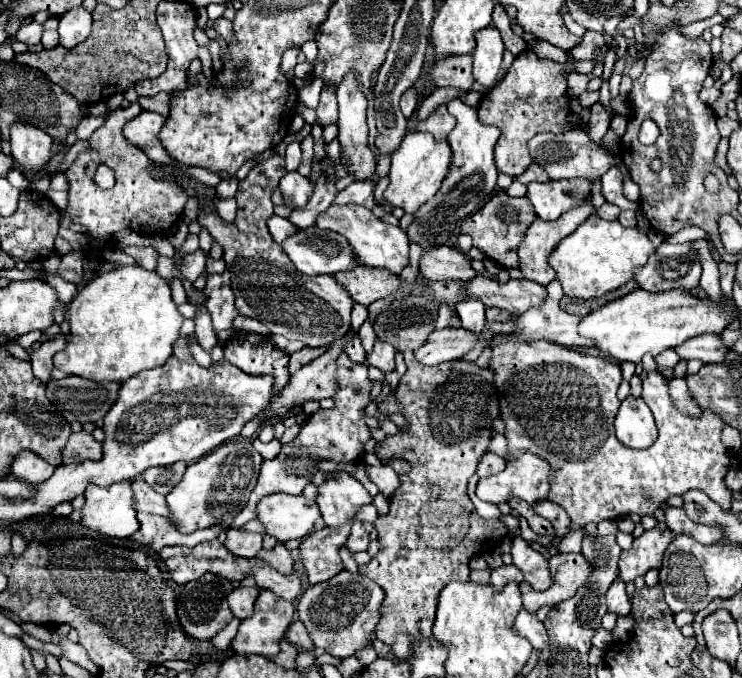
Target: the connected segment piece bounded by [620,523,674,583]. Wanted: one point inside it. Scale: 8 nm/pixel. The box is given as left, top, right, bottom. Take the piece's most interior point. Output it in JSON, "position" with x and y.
{"position":[646,553]}

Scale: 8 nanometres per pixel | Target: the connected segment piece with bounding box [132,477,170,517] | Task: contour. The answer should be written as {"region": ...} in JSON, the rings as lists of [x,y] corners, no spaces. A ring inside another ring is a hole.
{"region":[[[142,477],[132,479],[132,493],[134,493],[134,501],[136,501],[138,511],[154,513],[154,515],[162,515],[162,517],[170,515],[170,509],[164,501],[164,495],[154,493],[154,489],[150,489],[148,483],[142,481]]]}

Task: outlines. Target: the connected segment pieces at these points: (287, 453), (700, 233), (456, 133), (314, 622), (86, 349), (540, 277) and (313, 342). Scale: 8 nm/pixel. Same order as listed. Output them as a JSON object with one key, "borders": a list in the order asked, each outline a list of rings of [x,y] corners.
{"borders":[[[[342,353],[336,361],[336,395],[334,399],[334,407],[332,409],[320,409],[316,411],[300,429],[298,437],[288,443],[282,445],[280,455],[272,461],[264,461],[262,469],[260,469],[260,477],[258,477],[258,485],[254,487],[254,491],[250,493],[250,501],[246,505],[246,509],[234,519],[232,527],[242,527],[246,521],[254,519],[256,515],[256,505],[262,497],[272,495],[272,493],[288,493],[288,495],[300,495],[302,489],[310,483],[312,475],[318,471],[316,465],[318,461],[324,459],[332,459],[336,463],[358,463],[362,459],[364,453],[364,443],[370,439],[370,429],[362,419],[362,409],[368,405],[368,397],[370,397],[370,389],[372,383],[368,381],[368,371],[364,365],[352,363],[348,359],[346,353]]],[[[686,227],[678,233],[666,238],[666,241],[672,244],[694,241],[696,239],[706,240],[710,246],[713,246],[711,239],[706,232],[698,227]]],[[[452,99],[448,103],[448,111],[458,121],[448,135],[448,145],[452,149],[452,169],[448,169],[448,177],[444,177],[438,193],[414,213],[414,221],[406,229],[410,243],[420,245],[422,251],[428,251],[436,245],[450,245],[452,235],[456,235],[454,229],[460,225],[460,221],[480,211],[490,199],[488,195],[496,189],[498,171],[494,165],[494,145],[500,137],[500,131],[496,127],[482,125],[476,111],[460,99]]],[[[342,571],[336,577],[310,585],[298,601],[298,619],[306,625],[310,639],[316,647],[326,649],[336,657],[350,657],[358,649],[364,649],[368,641],[374,639],[376,621],[380,621],[380,605],[384,601],[384,591],[380,585],[362,577],[360,573]]],[[[120,265],[86,283],[68,303],[70,339],[64,351],[56,353],[54,367],[90,381],[124,383],[144,369],[166,363],[182,321],[166,279],[140,265]]],[[[588,201],[588,205],[584,205],[582,209],[572,209],[572,211],[564,213],[564,215],[562,215],[560,219],[556,219],[556,221],[542,221],[542,219],[536,219],[536,221],[528,227],[526,237],[524,237],[524,241],[520,243],[520,247],[518,247],[518,259],[520,259],[520,261],[518,261],[518,269],[520,269],[522,277],[524,277],[524,279],[530,279],[530,281],[536,281],[536,283],[540,283],[540,285],[548,285],[548,283],[556,277],[554,269],[550,269],[550,265],[548,265],[548,257],[550,257],[552,249],[558,245],[558,241],[560,241],[562,237],[568,237],[570,233],[574,233],[576,227],[578,227],[580,223],[584,223],[594,211],[596,211],[594,205]]],[[[274,155],[250,169],[248,177],[238,183],[238,213],[234,223],[224,223],[218,217],[214,209],[212,187],[194,181],[190,175],[178,171],[172,165],[160,163],[154,163],[152,177],[176,177],[176,181],[184,181],[188,197],[198,197],[198,223],[224,249],[224,261],[232,273],[232,289],[236,293],[236,309],[240,311],[240,315],[258,319],[274,335],[298,339],[308,347],[322,347],[338,341],[350,331],[350,311],[354,303],[332,275],[300,275],[282,251],[282,247],[268,233],[266,221],[274,213],[271,196],[278,187],[280,177],[287,173],[284,165],[284,159],[280,155]]]]}

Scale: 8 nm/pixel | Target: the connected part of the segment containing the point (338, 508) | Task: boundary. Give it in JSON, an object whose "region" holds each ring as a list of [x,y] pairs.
{"region":[[[336,471],[326,477],[326,481],[318,487],[316,503],[328,527],[338,527],[350,519],[360,505],[372,503],[366,487],[348,475],[346,471]]]}

